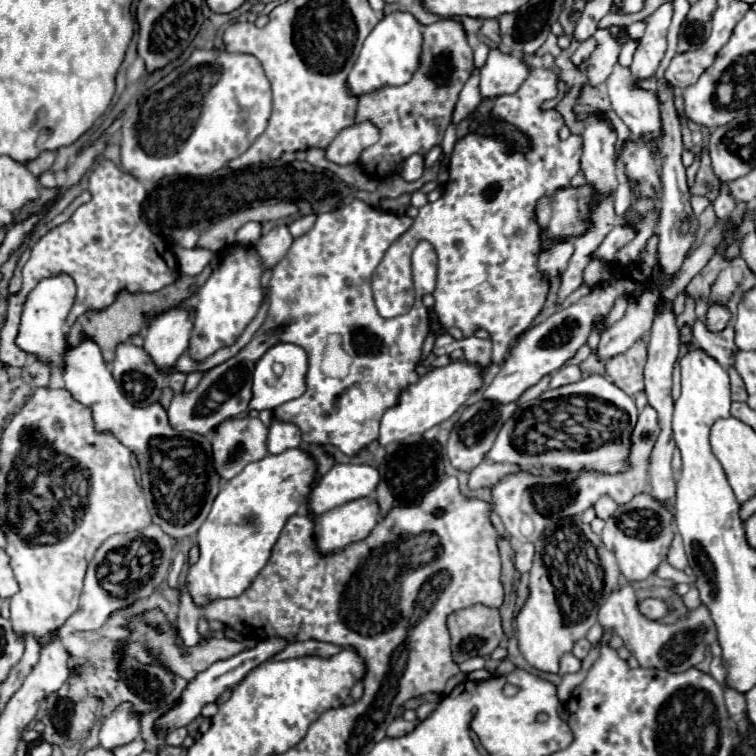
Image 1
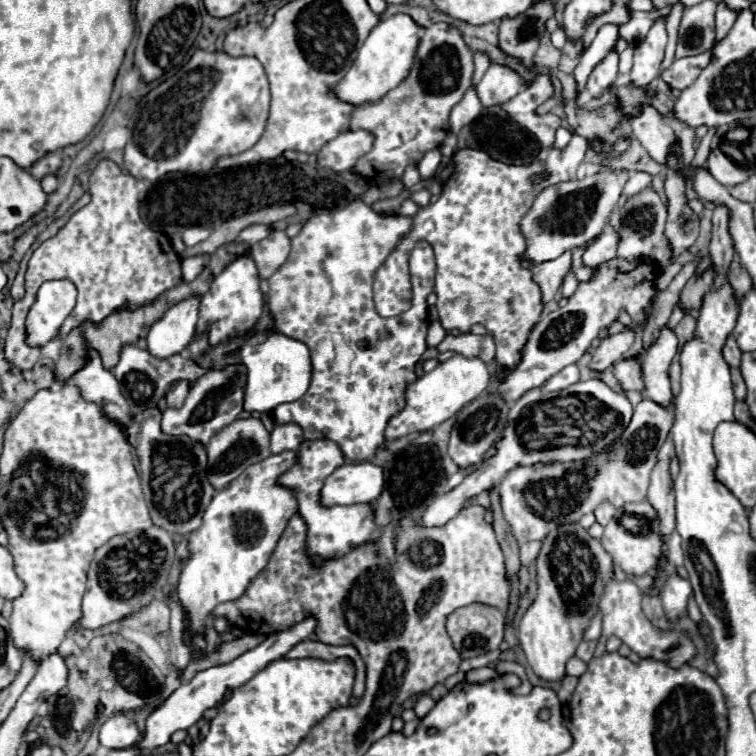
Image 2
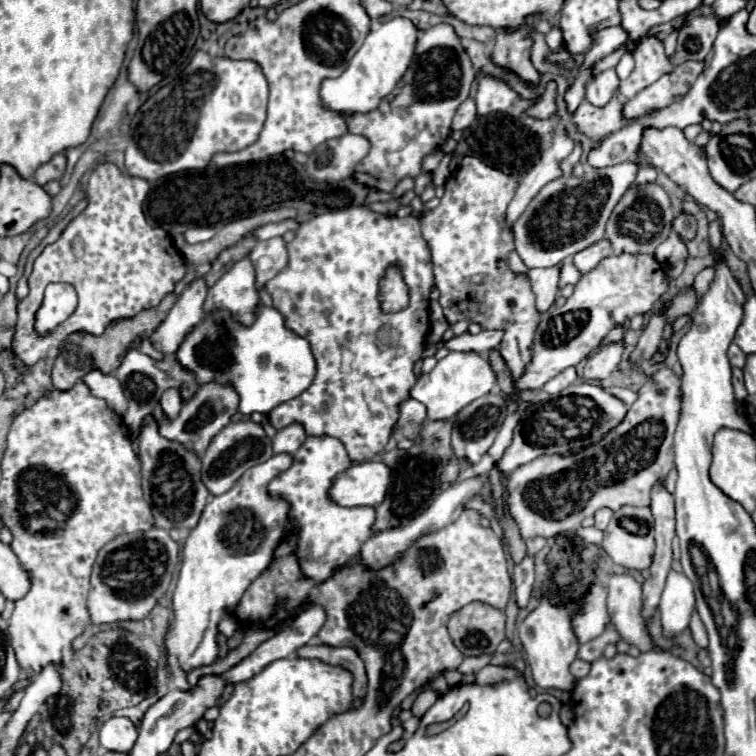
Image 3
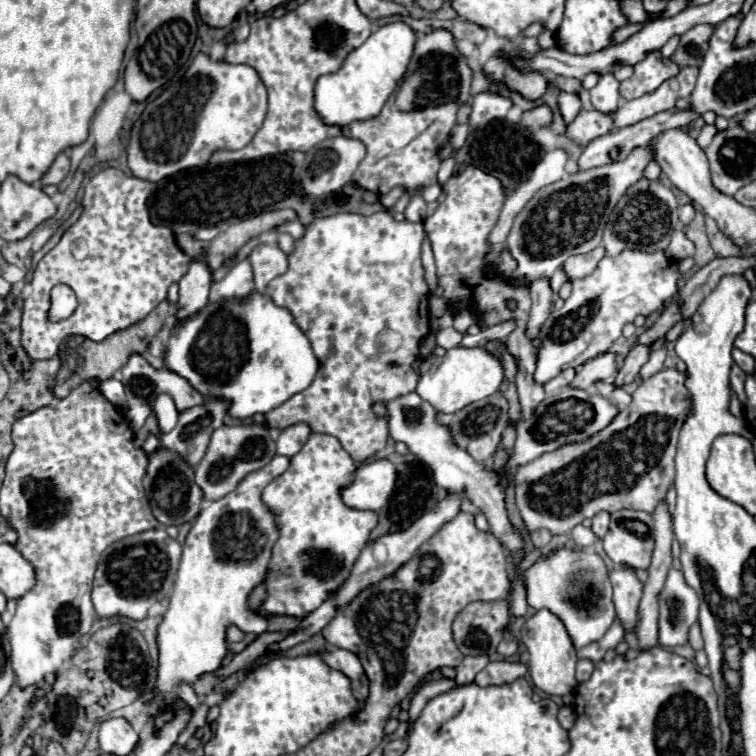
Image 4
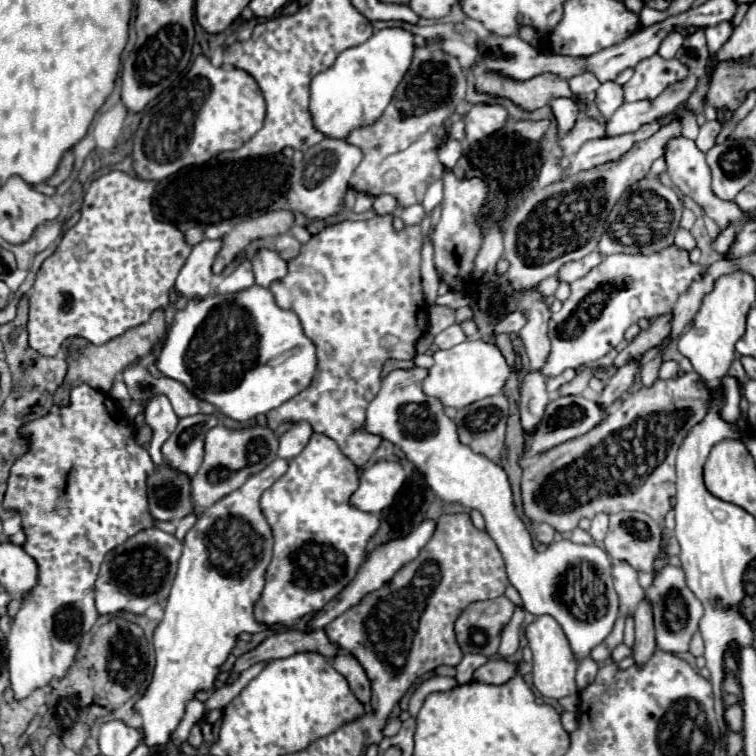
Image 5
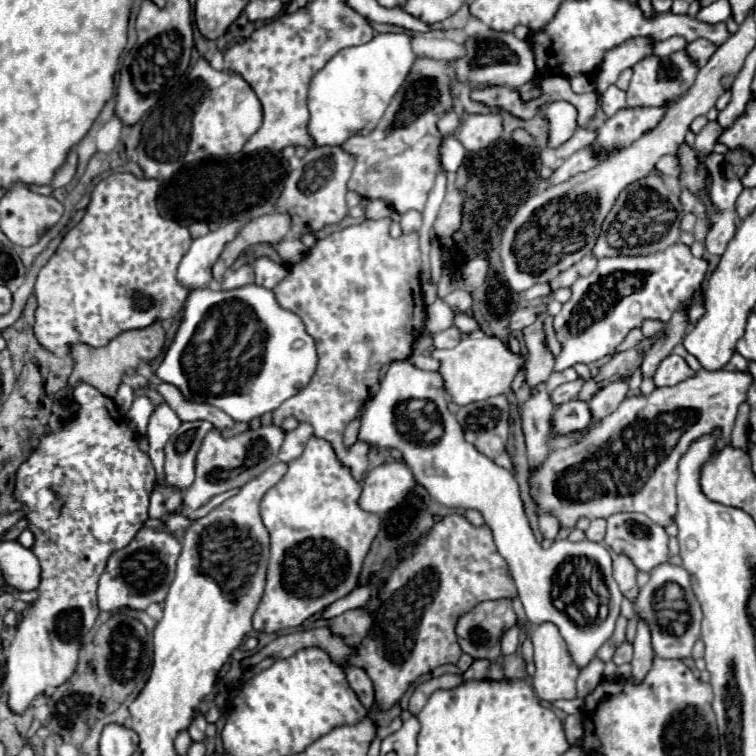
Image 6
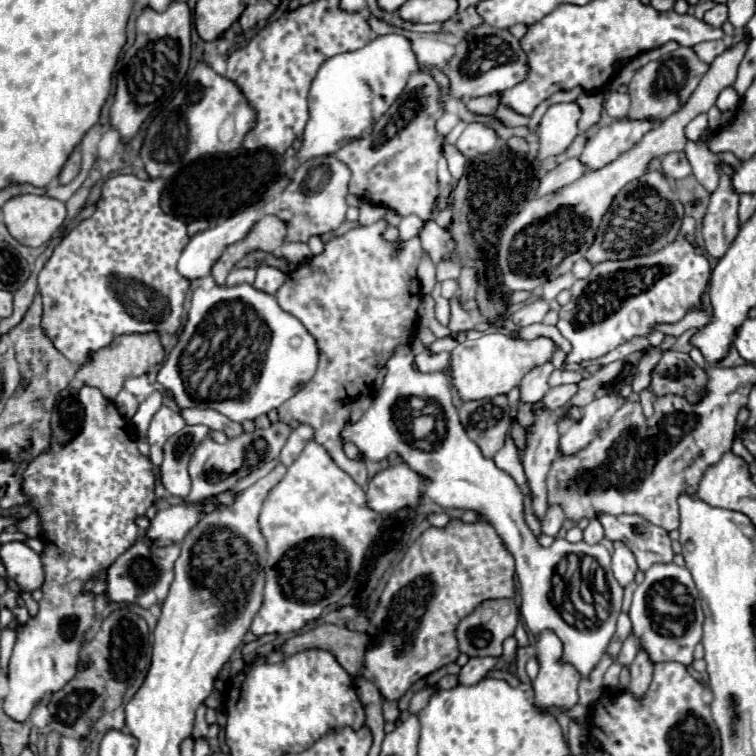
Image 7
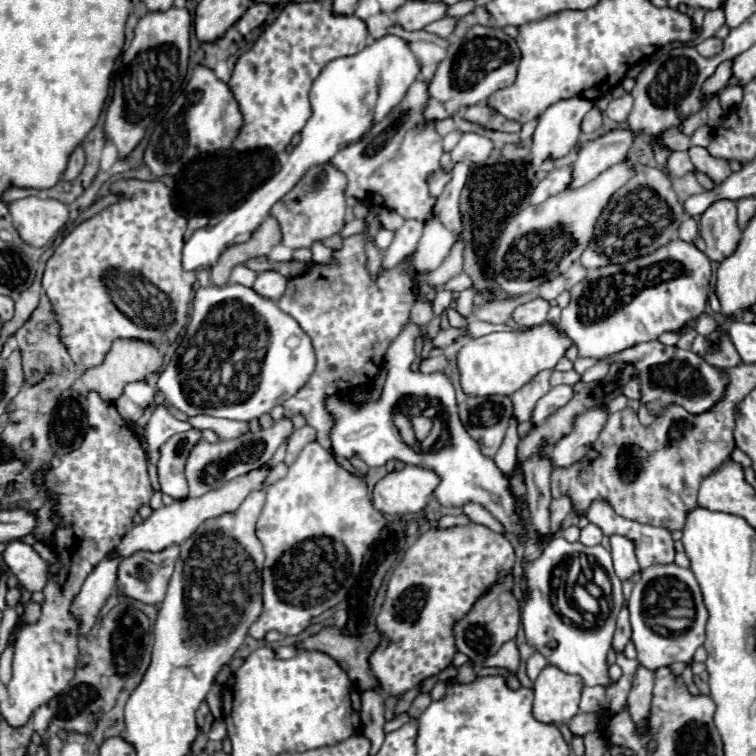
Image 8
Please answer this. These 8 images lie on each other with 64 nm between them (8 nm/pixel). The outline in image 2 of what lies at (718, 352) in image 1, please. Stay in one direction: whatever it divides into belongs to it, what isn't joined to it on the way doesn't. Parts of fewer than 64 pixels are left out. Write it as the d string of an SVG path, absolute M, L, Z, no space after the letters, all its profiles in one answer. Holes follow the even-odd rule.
M732 334L728 336L728 340L726 340L724 348L722 348L722 356L724 356L724 362L726 362L730 368L738 368L738 366L740 366L740 356L742 356L742 352L740 352L740 348L738 348L738 344L736 344L736 340L734 340Z

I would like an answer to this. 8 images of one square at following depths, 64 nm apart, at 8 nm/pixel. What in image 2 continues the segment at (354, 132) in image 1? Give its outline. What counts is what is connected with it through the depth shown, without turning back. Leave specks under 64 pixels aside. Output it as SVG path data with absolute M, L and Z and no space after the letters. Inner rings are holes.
M362 128L342 132L318 152L318 168L330 168L334 172L352 170L358 158L362 158L372 144L372 132L364 132Z

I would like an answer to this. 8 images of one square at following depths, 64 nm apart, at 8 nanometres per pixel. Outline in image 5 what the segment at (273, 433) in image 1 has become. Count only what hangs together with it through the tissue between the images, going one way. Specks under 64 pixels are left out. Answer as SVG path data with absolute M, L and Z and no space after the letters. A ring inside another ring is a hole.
M308 422L294 424L288 432L284 432L280 436L278 456L284 460L292 460L294 456L298 456L302 452L302 448L308 444L310 436L312 436L312 426Z

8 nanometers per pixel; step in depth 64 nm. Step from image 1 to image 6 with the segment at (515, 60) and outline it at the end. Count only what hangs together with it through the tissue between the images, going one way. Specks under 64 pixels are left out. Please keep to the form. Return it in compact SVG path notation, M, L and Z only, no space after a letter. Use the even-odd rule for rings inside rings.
M468 114L464 126L458 132L458 140L470 152L478 152L502 134L502 114Z

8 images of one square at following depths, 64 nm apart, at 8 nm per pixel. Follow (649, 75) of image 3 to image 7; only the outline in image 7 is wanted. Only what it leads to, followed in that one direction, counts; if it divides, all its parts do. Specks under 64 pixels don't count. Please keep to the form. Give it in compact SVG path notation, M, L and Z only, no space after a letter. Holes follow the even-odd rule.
M680 46L678 50L648 62L646 66L642 66L630 80L628 84L628 94L630 94L630 118L654 118L656 122L662 122L664 118L668 118L672 112L680 110L688 98L692 96L692 92L696 90L702 74L708 70L708 64L704 64L692 48L684 48Z

